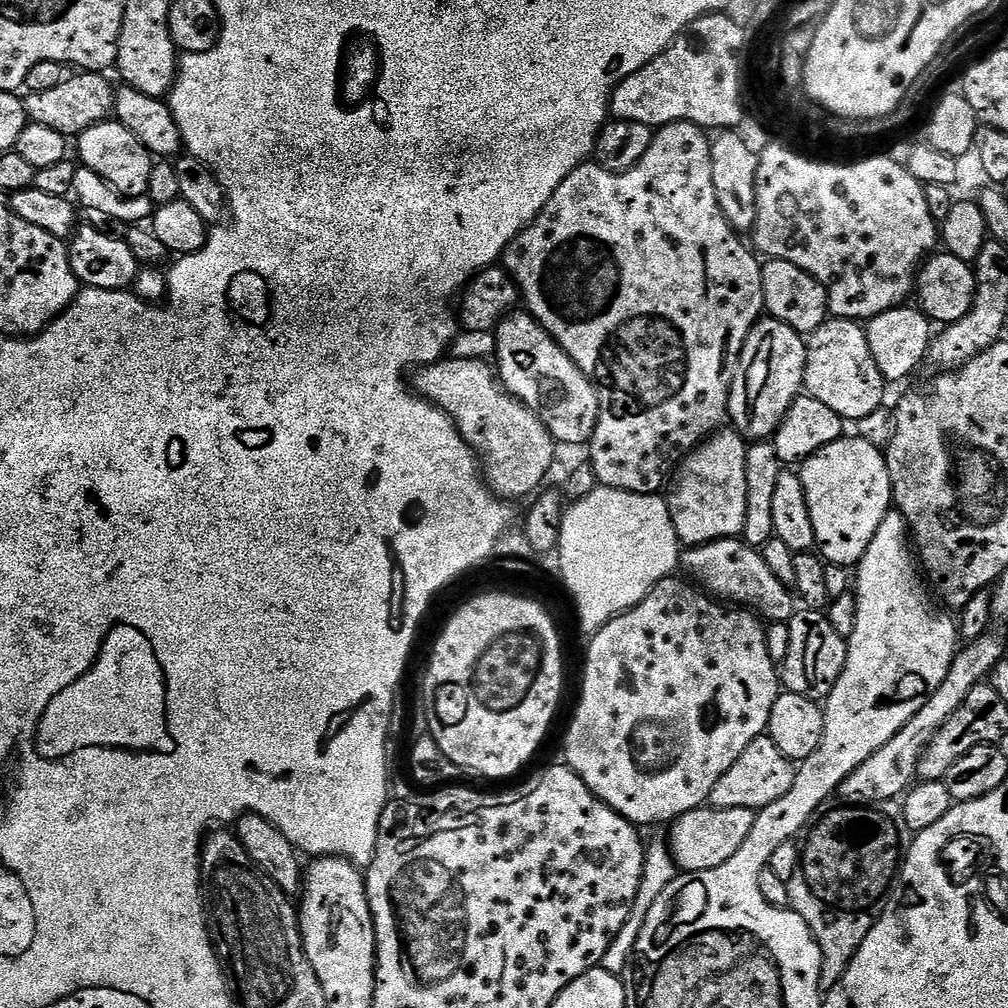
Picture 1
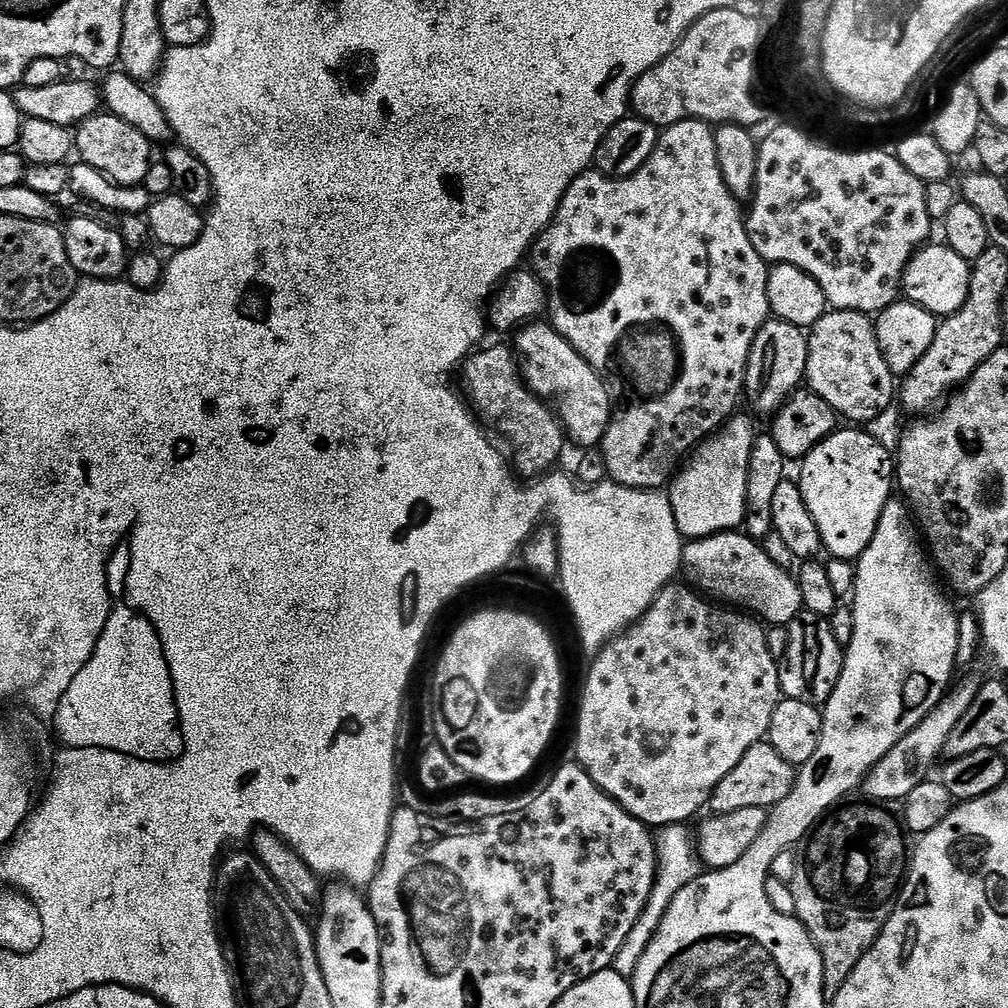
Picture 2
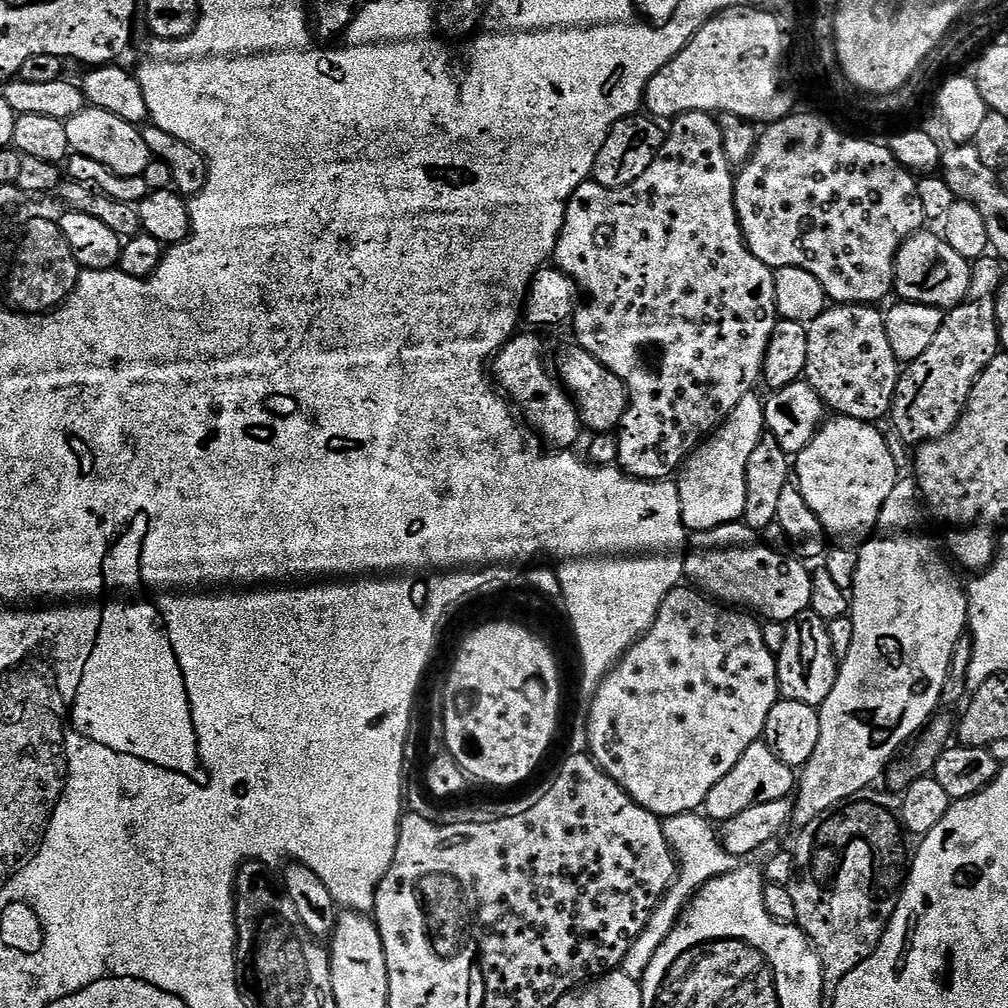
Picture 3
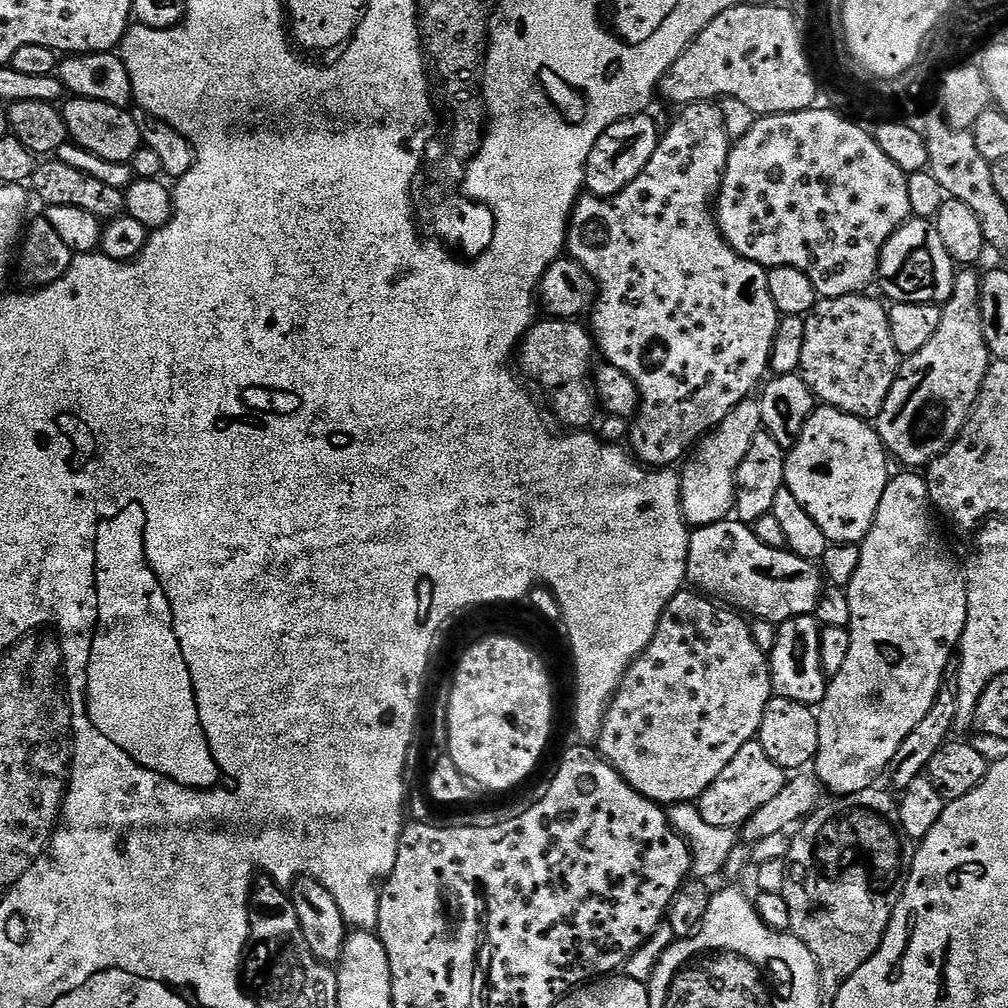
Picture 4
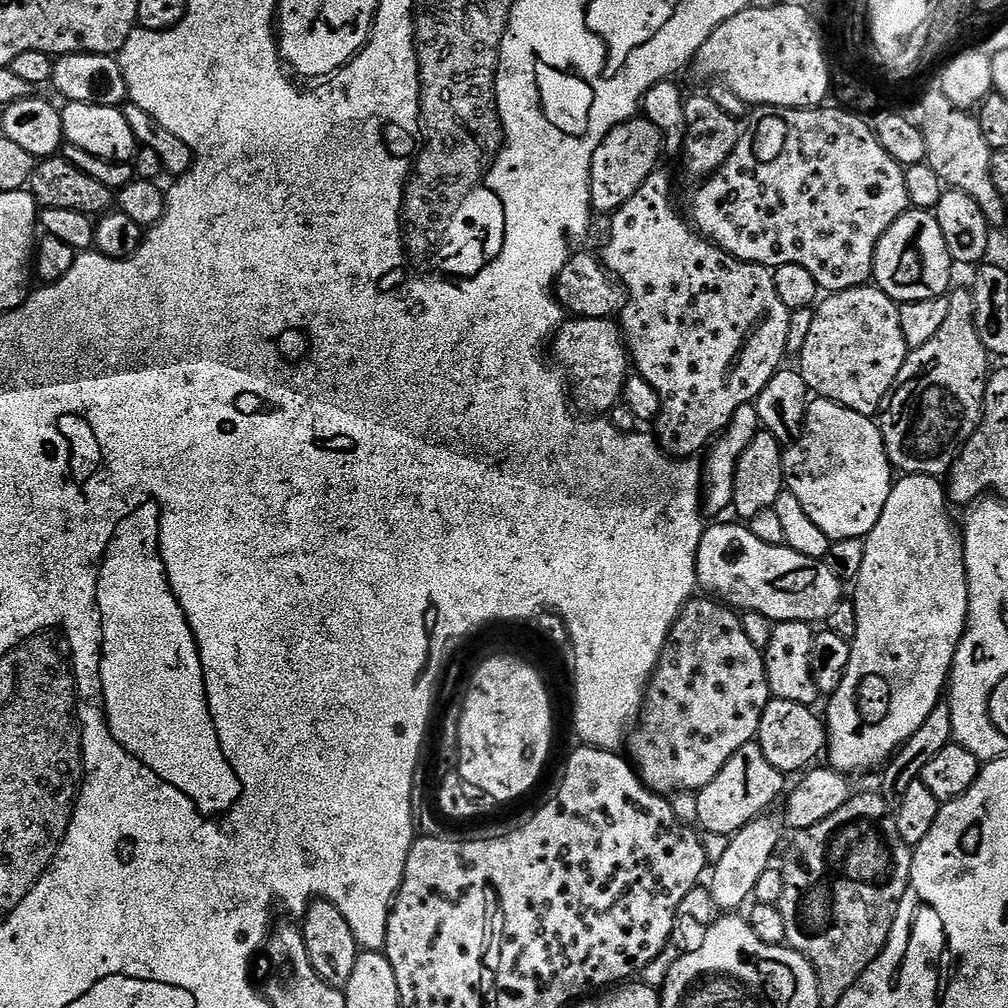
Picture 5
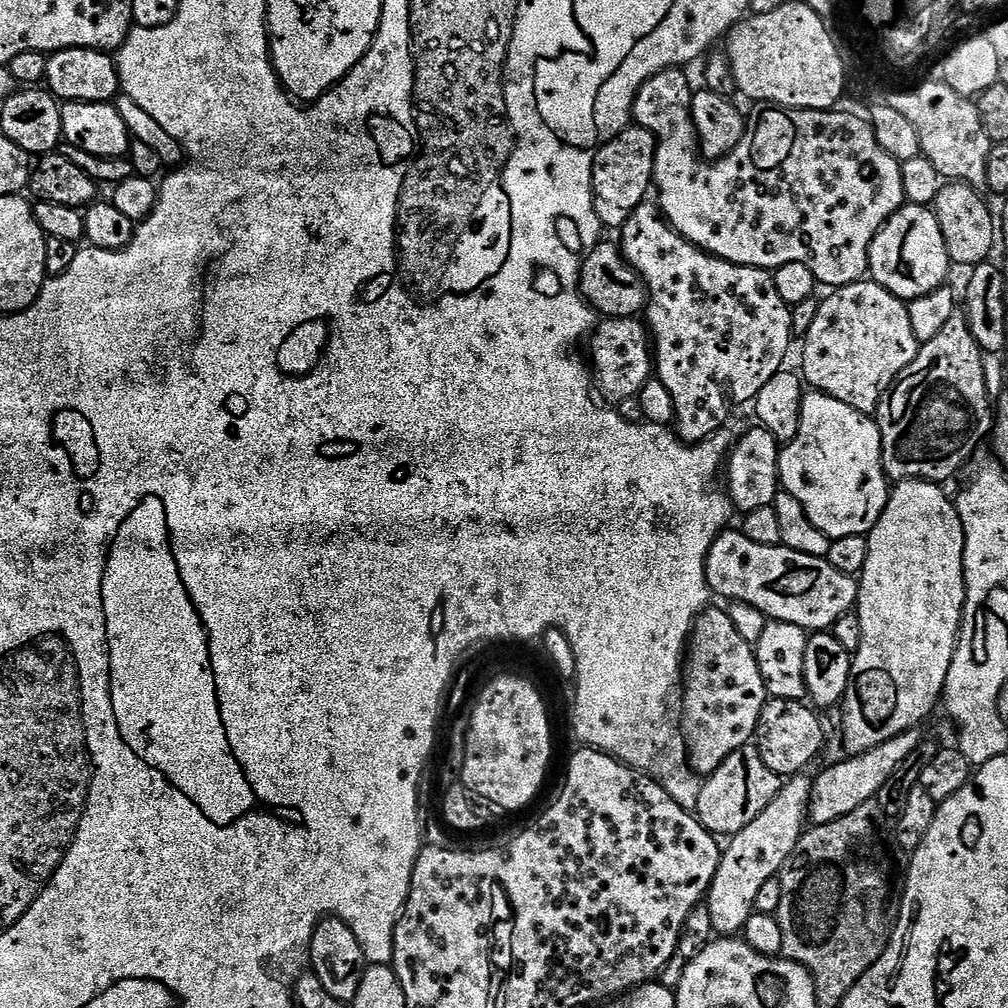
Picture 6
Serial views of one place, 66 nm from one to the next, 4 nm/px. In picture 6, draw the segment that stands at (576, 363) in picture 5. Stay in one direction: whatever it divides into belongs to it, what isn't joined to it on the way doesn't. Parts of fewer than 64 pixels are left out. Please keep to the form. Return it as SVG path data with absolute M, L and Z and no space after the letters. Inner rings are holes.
M631 316L601 319L598 327L591 333L591 340L590 364L598 373L599 395L616 406L620 406L623 400L628 400L631 396L632 399L639 397L646 382L654 376L654 348L650 343L650 333L645 321ZM598 371L600 371L600 376Z

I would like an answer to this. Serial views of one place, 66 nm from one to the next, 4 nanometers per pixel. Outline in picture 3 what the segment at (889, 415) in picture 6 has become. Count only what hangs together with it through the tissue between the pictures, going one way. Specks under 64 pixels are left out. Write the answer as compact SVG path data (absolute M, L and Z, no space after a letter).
M989 254L971 261L972 277L970 290L962 303L957 304L945 315L938 334L934 334L934 342L926 346L926 354L911 361L901 371L900 381L896 384L896 393L892 399L890 421L896 427L896 432L911 446L929 444L931 440L941 440L958 422L968 405L968 399L976 380L990 366L990 362L1001 351L1000 335L996 329L996 295L998 286L1006 278L1005 265L995 255Z

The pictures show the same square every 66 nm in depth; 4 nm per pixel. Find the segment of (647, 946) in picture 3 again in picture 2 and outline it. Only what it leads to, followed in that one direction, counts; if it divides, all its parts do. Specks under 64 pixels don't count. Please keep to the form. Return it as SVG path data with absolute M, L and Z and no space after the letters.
M684 826L669 827L667 829L668 836L659 837L656 840L656 881L652 887L650 898L646 902L646 910L642 910L634 930L630 930L626 942L622 942L622 950L618 950L614 965L618 974L631 978L638 966L638 958L642 958L646 946L650 946L650 942L670 906L670 902L674 902L674 894L678 894L678 890L682 890L682 886L690 883L701 871L702 861L699 855L693 851L694 840L693 837L692 840L688 837L686 829L687 827Z

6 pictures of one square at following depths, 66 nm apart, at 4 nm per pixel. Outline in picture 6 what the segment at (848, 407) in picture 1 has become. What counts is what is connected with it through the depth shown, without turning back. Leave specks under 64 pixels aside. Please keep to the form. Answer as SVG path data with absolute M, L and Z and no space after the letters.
M871 278L847 284L844 288L829 291L827 294L828 297L820 300L820 309L814 322L810 322L810 330L802 336L803 379L815 391L825 392L830 398L838 398L838 402L846 402L846 406L854 406L854 410L875 413L886 395L886 390L891 389L902 370L906 370L906 366L910 366L910 362L914 362L914 358L920 353L922 342L914 334L910 324L908 304L890 294L890 290Z

